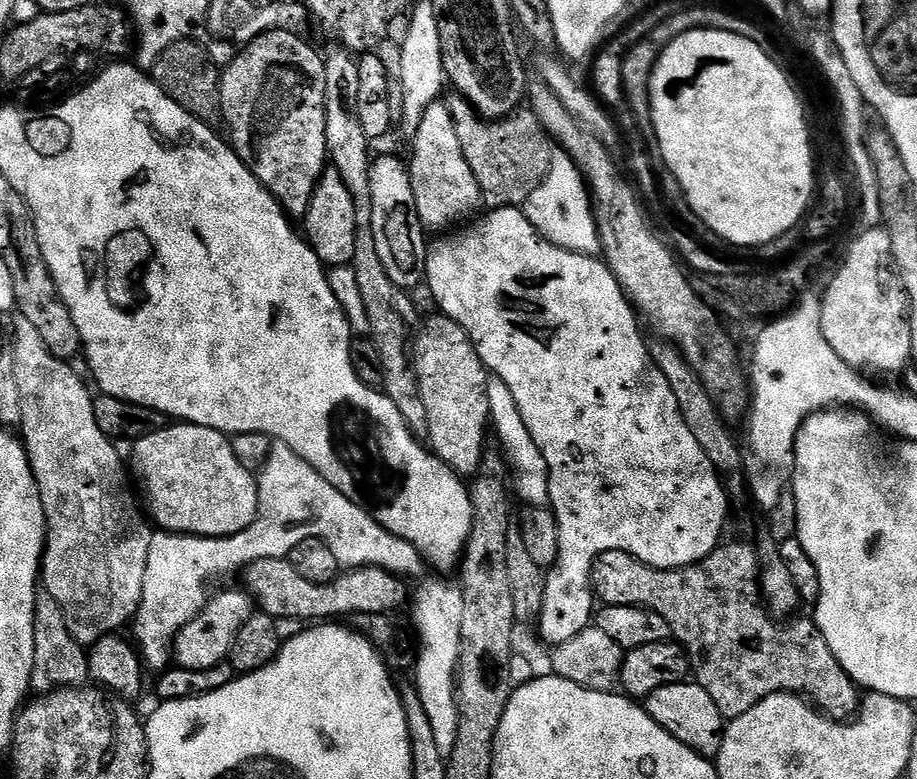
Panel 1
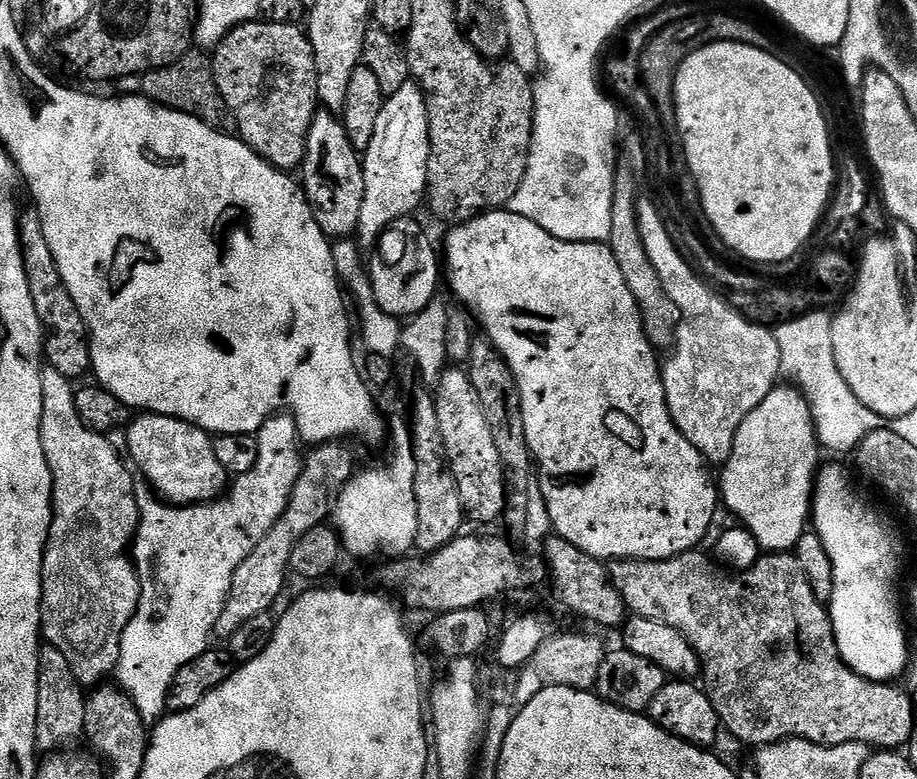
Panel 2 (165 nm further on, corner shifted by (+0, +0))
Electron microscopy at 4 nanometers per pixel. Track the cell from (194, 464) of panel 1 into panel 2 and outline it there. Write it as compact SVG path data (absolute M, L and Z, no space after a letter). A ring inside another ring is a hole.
M145 412L137 415L126 429L128 435L128 452L134 463L140 467L145 476L147 487L151 488L157 497L163 498L173 506L187 506L189 504L206 504L223 495L230 484L230 477L226 470L218 463L212 446L213 437L197 424L185 420L176 420L173 416L160 416L156 412Z

